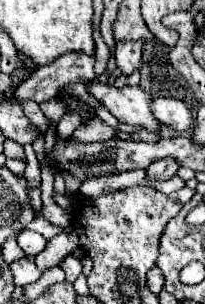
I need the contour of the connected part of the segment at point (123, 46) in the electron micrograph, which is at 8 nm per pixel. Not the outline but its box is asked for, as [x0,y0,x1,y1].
[115,42,141,74]

